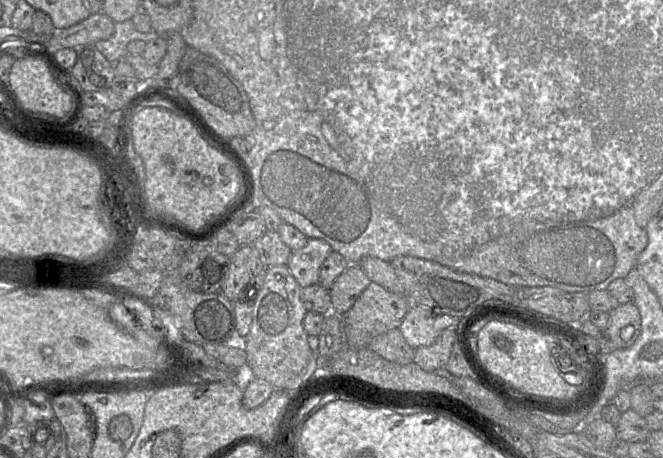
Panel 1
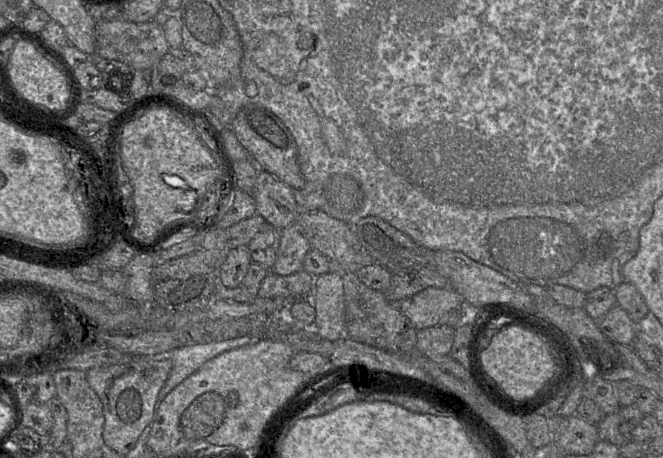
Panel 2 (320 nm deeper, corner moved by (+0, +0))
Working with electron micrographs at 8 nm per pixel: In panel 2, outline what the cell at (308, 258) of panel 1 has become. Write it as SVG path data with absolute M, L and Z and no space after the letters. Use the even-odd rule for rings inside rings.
M295 224L282 229L276 260L269 272L285 276L302 270L304 258L310 249L308 240Z

